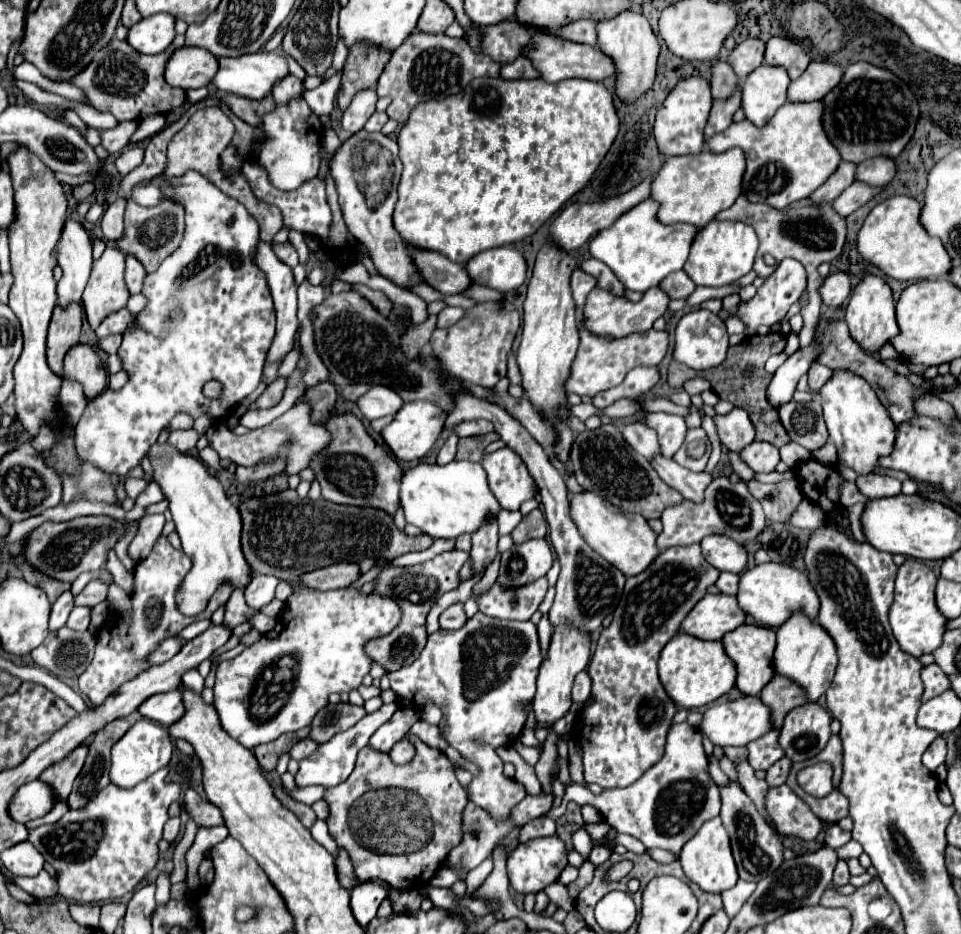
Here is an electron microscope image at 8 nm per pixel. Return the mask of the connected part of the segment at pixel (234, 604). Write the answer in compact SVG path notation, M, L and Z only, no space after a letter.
M232 594L226 606L226 614L224 614L224 626L228 624L228 628L236 628L238 624L244 624L250 620L250 616L254 616L256 610L248 608L246 600L242 594Z

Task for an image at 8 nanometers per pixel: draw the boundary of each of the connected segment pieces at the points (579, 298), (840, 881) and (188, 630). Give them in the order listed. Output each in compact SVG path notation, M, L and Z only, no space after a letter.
M576 268L570 276L570 288L572 288L572 300L576 302L576 306L584 306L584 298L588 296L588 290L592 290L596 286L596 278L592 278L590 274L586 274L582 268Z
M840 860L840 862L838 862L838 866L836 866L836 870L834 870L834 880L832 880L832 884L834 884L836 888L840 888L840 886L846 886L848 882L850 882L848 864L846 864L844 860Z
M196 620L196 622L192 622L190 626L186 626L186 628L180 632L180 638L192 640L192 638L196 638L198 634L202 634L208 626L210 626L210 620Z

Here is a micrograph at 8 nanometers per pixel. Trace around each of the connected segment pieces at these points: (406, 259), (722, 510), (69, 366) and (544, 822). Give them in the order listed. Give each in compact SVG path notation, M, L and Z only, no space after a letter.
M360 130L352 134L332 156L330 174L336 182L344 222L352 236L368 246L376 270L402 288L418 284L420 274L410 260L410 252L404 246L404 240L392 224L392 212L398 200L396 186L402 174L396 140L384 136L382 132Z
M718 476L712 480L712 484L706 490L706 500L700 504L684 500L678 506L666 508L662 514L662 524L664 530L658 536L658 546L660 550L672 548L672 546L690 546L700 542L708 534L724 534L732 538L734 542L746 546L748 542L756 540L758 534L766 528L766 518L760 502L748 494L748 488L744 482L732 484L726 476Z
M78 344L66 354L62 378L80 382L88 400L102 394L108 384L106 366L102 364L102 358L96 348L88 344Z
M536 818L530 820L528 824L522 826L520 832L520 842L528 842L532 838L542 838L542 836L554 836L556 834L556 822L550 818Z

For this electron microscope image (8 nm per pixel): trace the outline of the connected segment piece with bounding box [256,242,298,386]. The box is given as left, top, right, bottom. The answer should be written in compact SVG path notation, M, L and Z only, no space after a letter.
M260 242L258 254L256 254L256 264L260 266L260 270L268 278L268 286L270 286L270 292L272 292L272 298L274 298L274 308L276 308L276 318L278 318L276 336L274 336L272 346L268 350L268 358L266 358L266 364L264 364L264 374L262 374L262 380L268 386L268 384L272 384L278 378L280 364L284 362L286 354L292 352L292 348L294 348L294 336L298 332L298 320L296 320L296 288L298 286L294 282L292 270L288 270L288 266L284 262L280 262L276 254L272 254L272 246L270 244Z

